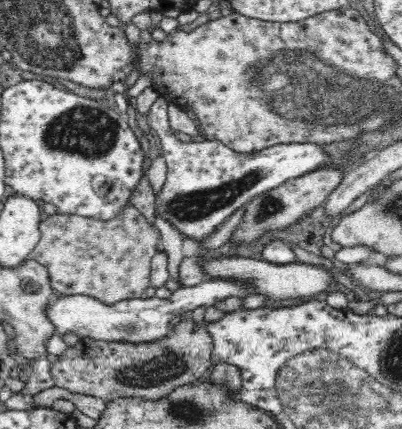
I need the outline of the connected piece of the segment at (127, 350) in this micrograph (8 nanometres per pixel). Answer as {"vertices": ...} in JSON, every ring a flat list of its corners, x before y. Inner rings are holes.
{"vertices":[[178,320,169,336,152,343,79,339,76,345,59,355,58,361,51,365,50,373,58,387,102,399,106,403,126,397,160,401,173,389,206,377,206,371,214,366,210,362,214,344,204,328,206,325,206,321,196,326,192,320]]}

